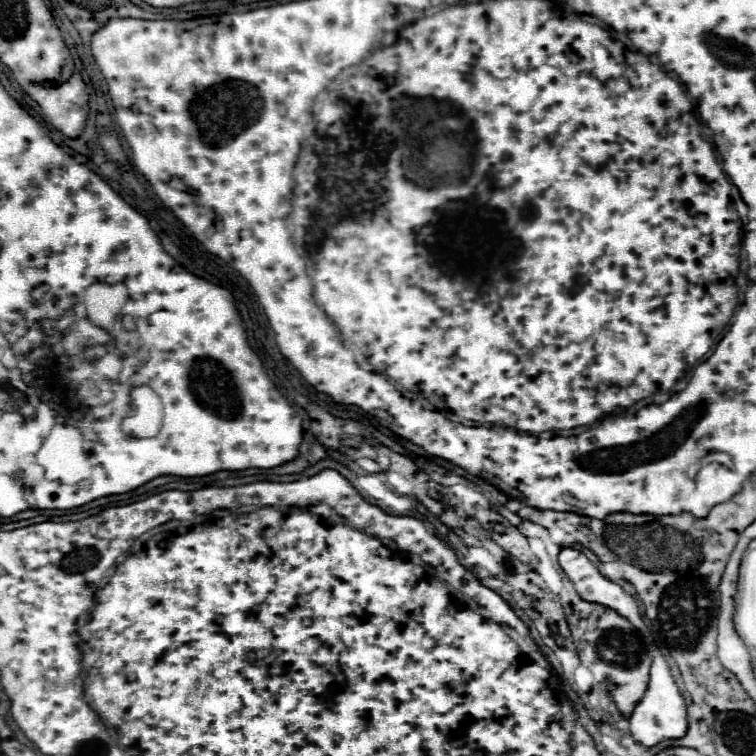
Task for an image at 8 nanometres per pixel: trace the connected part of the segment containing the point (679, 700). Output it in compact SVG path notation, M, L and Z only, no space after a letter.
M652 663L648 689L646 689L644 697L640 699L640 703L636 705L636 709L632 711L632 717L630 717L630 733L632 733L634 741L638 741L646 747L652 747L652 745L656 745L664 739L684 737L686 729L688 729L686 703L684 703L680 689L676 687L676 683L672 679L668 663Z

